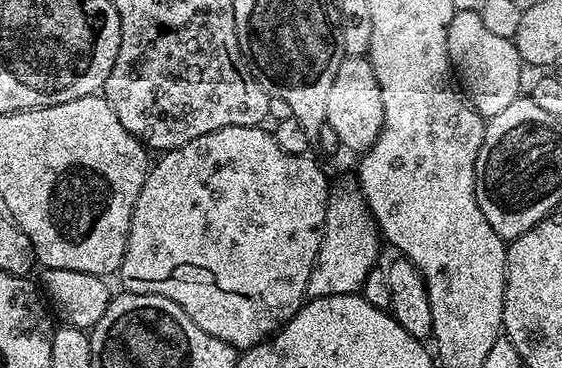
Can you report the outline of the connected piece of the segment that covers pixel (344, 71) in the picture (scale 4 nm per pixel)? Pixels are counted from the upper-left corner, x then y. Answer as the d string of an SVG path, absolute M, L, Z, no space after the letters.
M345 57L336 71L329 89L328 112L325 125L336 131L339 143L350 150L365 152L373 146L384 126L384 100L380 96L380 84L369 57Z

